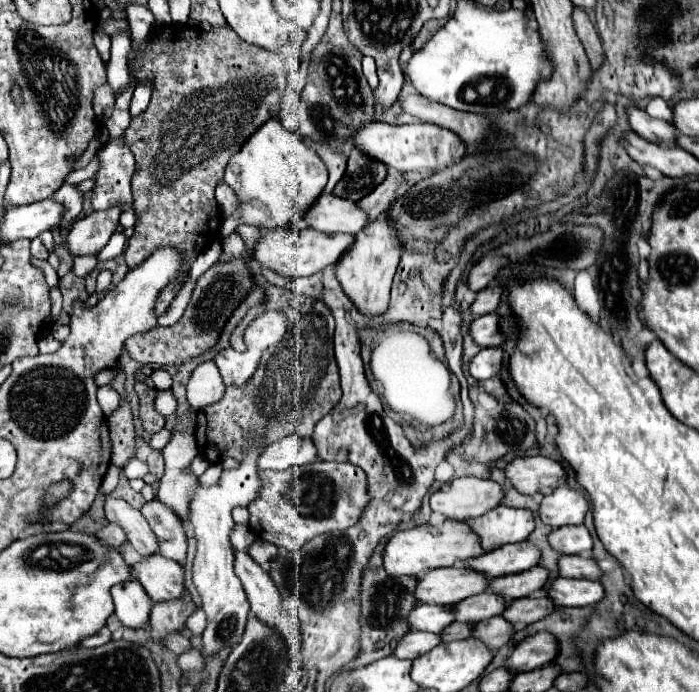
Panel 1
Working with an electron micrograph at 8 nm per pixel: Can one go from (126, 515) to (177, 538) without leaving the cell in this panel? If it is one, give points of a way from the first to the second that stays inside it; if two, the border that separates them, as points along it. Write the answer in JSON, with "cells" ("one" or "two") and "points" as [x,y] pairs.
{"cells":"two","points":[[140,511],[143,514],[143,517],[145,517],[145,519],[149,522],[149,525],[153,528],[153,531],[157,536],[159,544],[158,554]]}

